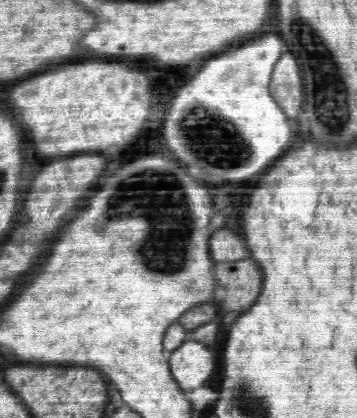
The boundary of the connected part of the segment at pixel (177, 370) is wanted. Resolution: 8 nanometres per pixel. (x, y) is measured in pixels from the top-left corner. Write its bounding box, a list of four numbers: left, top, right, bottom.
[170,340,215,391]

